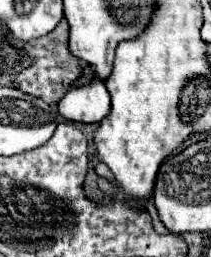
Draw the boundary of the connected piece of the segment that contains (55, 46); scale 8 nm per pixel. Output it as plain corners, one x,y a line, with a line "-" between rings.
63,19
51,33
27,43
23,47
23,53
27,53
33,59
33,65
19,73
17,89
21,89
23,93
29,93
29,95
35,95
47,103
57,103
69,89
89,85
89,81
93,81
95,75
87,63
83,63
81,59
77,59
69,53
67,41
69,41
69,23

